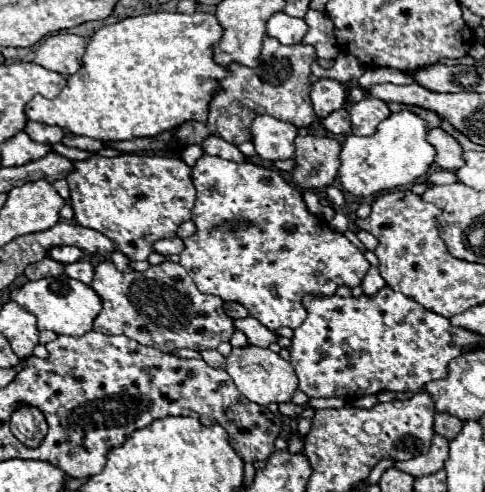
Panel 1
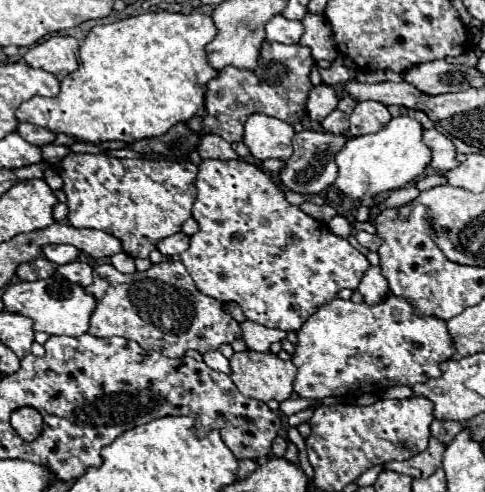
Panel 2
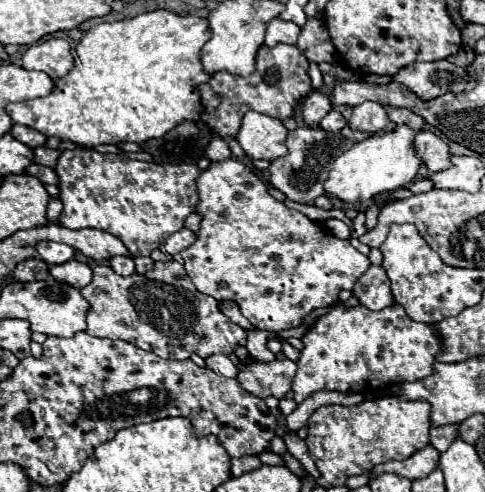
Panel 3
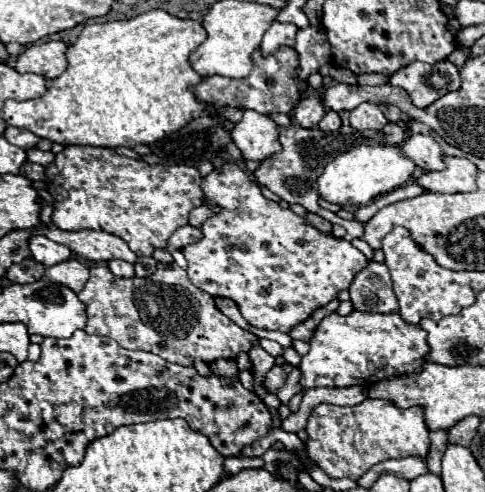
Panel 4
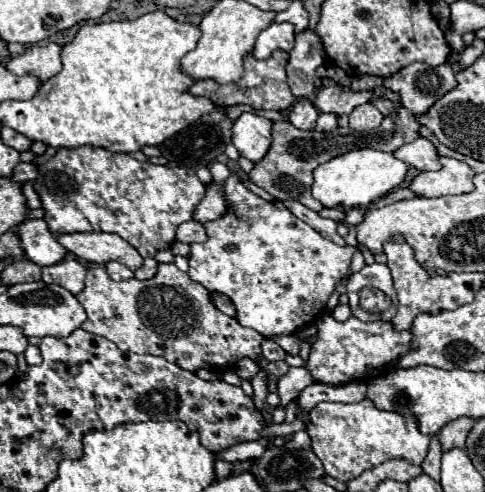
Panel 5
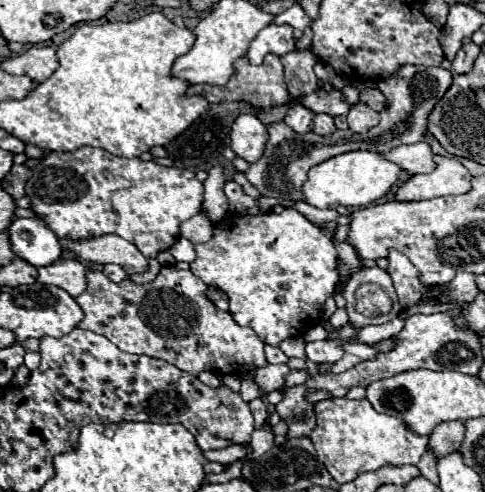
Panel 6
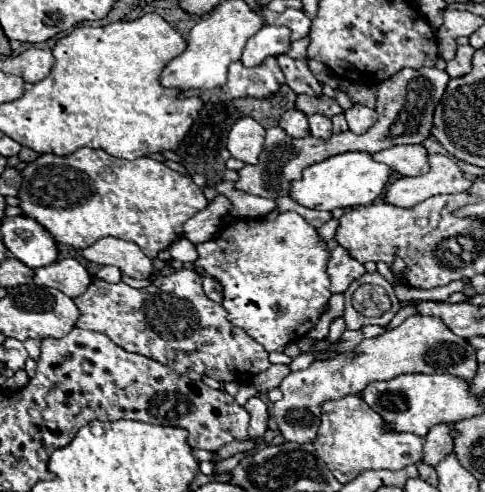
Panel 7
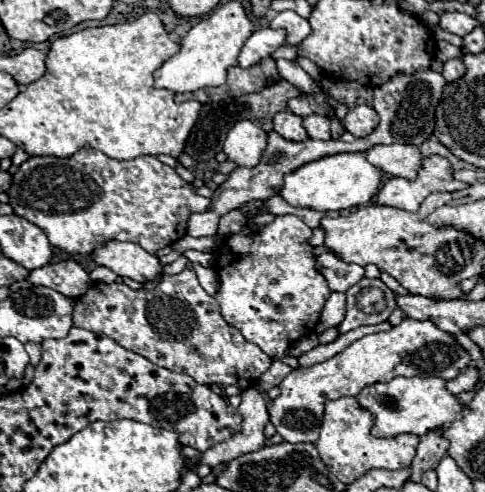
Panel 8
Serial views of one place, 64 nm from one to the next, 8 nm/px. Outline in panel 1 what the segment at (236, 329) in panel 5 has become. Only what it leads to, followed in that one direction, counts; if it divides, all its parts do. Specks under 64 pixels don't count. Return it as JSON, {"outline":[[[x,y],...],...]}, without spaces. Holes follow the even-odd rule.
{"outline":[[[102,262],[94,270],[92,290],[102,300],[102,310],[94,318],[94,332],[124,334],[144,346],[158,348],[160,352],[174,352],[176,348],[194,348],[198,352],[218,348],[234,334],[234,320],[222,310],[222,300],[216,296],[204,296],[190,280],[188,272],[176,262],[162,262],[150,266],[146,272],[118,272],[112,262]],[[150,274],[150,276],[148,276]],[[172,300],[172,314],[166,314],[166,302]],[[182,304],[182,308],[176,308]],[[188,312],[188,314],[186,314]],[[174,316],[176,320],[168,320]],[[160,322],[160,326],[156,324]]]}

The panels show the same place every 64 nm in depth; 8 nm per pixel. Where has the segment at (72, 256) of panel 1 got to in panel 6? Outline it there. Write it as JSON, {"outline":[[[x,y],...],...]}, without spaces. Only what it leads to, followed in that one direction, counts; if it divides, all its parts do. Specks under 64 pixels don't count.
{"outline":[[[14,218],[6,232],[14,254],[36,268],[56,262],[62,254],[58,236],[40,218]]]}

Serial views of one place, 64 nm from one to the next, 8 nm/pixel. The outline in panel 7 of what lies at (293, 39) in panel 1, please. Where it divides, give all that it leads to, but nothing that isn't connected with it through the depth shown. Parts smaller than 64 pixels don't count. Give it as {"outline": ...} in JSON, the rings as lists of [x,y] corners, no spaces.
{"outline":[[[262,26],[248,42],[242,52],[242,64],[244,66],[256,66],[266,56],[278,56],[284,54],[290,46],[290,30],[286,26]]]}

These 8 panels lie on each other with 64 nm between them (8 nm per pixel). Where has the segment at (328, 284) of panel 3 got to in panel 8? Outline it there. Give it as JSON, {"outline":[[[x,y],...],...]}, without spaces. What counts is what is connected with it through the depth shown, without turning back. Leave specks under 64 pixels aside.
{"outline":[[[288,214],[288,216],[276,216],[274,222],[270,222],[256,234],[252,234],[250,228],[246,226],[240,234],[230,236],[218,250],[216,268],[220,276],[220,288],[214,294],[214,298],[220,304],[220,312],[230,326],[240,330],[248,342],[256,344],[270,358],[284,358],[288,348],[300,336],[314,332],[324,302],[330,296],[328,282],[314,266],[316,258],[312,254],[312,246],[308,244],[310,236],[312,230],[298,216]]]}

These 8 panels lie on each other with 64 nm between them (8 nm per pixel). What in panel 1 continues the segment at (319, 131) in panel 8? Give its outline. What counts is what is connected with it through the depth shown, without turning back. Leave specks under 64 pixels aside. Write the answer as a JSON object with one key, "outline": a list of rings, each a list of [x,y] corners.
{"outline":[[[340,108],[340,110],[332,112],[330,116],[326,116],[326,118],[322,120],[322,126],[324,126],[328,132],[332,132],[332,134],[350,134],[350,128],[352,128],[350,116],[348,116],[348,112],[346,112],[344,108]]]}

